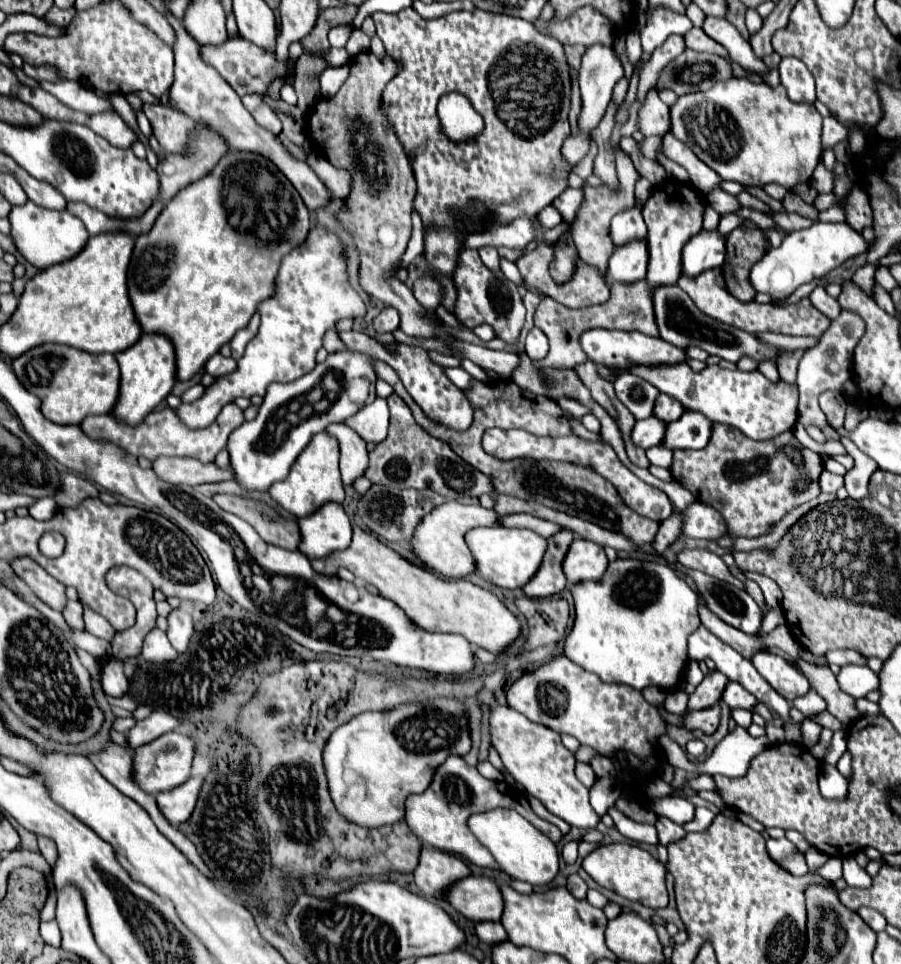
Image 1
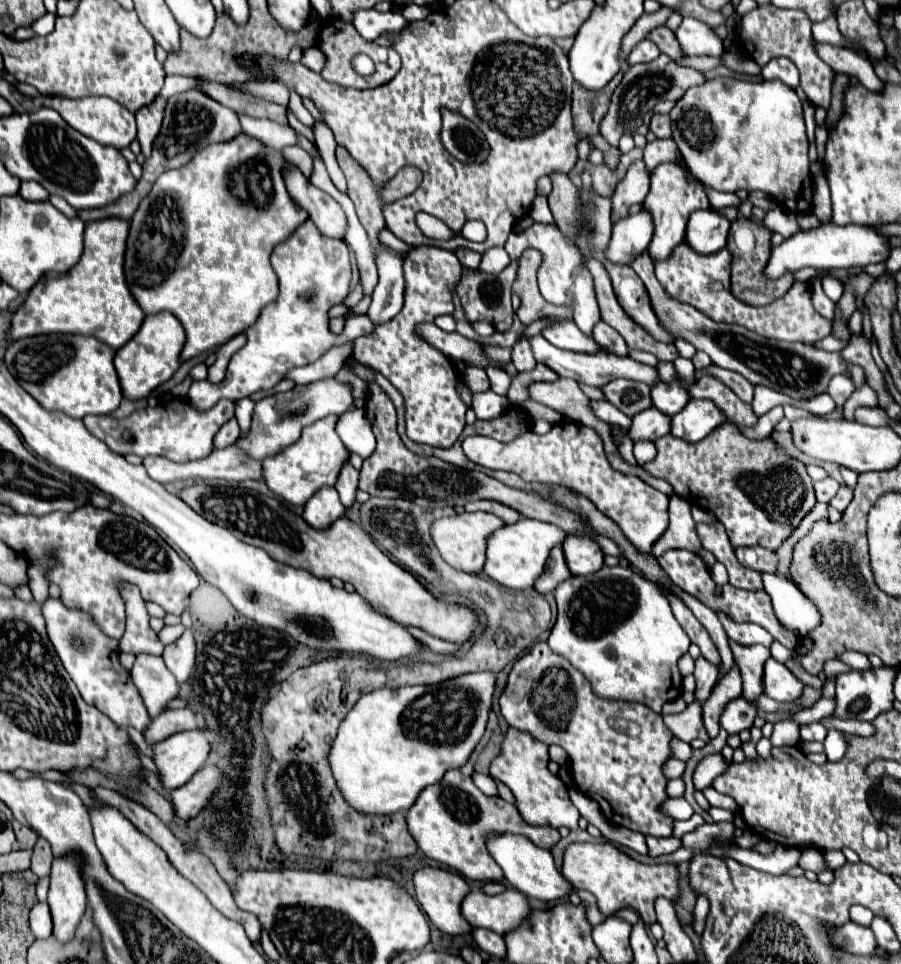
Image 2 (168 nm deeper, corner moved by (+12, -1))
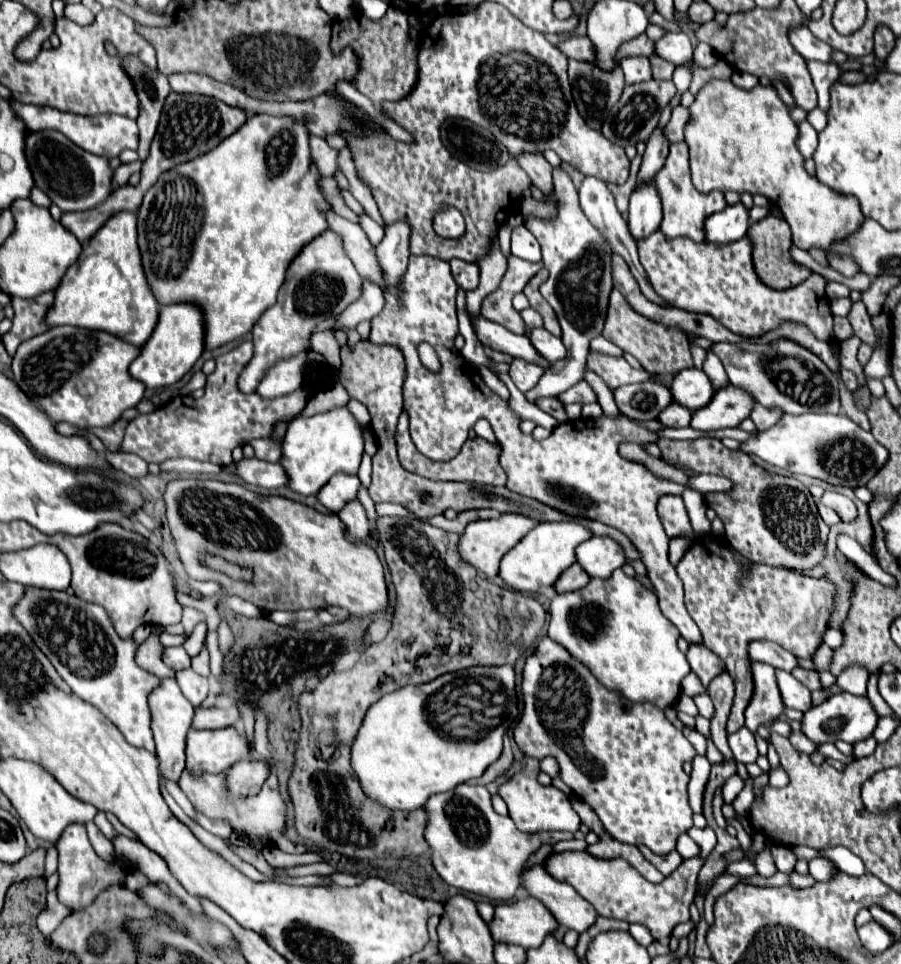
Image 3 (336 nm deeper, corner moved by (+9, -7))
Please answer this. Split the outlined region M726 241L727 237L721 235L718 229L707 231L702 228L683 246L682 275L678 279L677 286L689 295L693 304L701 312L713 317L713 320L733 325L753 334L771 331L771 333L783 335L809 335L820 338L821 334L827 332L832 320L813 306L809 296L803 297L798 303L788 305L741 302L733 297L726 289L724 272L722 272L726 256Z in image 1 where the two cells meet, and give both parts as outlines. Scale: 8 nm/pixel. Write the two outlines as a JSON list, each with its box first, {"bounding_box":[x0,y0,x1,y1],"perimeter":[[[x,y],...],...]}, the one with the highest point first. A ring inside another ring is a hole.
[{"bounding_box":[682,229,727,277],"perimeter":[[[718,229],[698,230],[682,249],[682,274],[696,277],[709,269],[723,267],[726,256],[727,237]]]},{"bounding_box":[677,267,831,338],"perimeter":[[[716,267],[699,273],[696,277],[682,274],[678,279],[677,286],[685,291],[686,295],[693,301],[693,304],[705,313],[706,316],[713,317],[713,320],[721,321],[727,325],[733,325],[748,331],[748,333],[759,334],[762,331],[771,333],[781,333],[783,335],[809,335],[820,338],[821,334],[827,332],[831,326],[831,319],[813,306],[809,296],[803,297],[798,303],[788,305],[762,304],[762,302],[741,302],[733,297],[726,289],[723,267]]]}]

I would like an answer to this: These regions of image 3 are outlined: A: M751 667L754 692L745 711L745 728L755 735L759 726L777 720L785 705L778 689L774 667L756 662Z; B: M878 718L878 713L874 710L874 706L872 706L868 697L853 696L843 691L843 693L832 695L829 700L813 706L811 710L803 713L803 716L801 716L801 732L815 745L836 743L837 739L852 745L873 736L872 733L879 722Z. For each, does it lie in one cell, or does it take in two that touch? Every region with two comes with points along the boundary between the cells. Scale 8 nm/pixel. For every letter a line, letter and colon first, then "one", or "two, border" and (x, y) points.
A: one
B: one

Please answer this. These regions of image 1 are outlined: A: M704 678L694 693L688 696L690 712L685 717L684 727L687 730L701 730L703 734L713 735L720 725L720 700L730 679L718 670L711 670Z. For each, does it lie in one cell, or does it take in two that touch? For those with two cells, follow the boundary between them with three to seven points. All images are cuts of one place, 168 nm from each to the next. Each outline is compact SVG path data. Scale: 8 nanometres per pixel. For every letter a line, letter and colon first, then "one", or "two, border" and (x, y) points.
A: two, border (719, 702), (704, 708), (690, 712)

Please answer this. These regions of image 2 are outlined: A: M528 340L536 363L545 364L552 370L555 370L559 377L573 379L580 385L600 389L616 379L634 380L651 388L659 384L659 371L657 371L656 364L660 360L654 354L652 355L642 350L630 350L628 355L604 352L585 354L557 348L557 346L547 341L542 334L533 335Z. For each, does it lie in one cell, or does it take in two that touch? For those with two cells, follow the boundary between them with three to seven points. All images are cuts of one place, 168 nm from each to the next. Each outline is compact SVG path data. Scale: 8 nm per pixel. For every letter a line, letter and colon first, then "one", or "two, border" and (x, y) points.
A: two, border (626, 355), (641, 361), (655, 367)

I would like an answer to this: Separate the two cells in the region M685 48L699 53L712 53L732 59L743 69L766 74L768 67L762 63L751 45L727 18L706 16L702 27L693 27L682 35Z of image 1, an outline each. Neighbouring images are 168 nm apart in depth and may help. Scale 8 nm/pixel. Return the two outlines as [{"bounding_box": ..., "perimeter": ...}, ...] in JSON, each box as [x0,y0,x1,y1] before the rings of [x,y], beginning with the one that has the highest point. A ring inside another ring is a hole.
[{"bounding_box":[700,16,768,75],"perimeter":[[[706,16],[700,28],[713,41],[725,47],[728,58],[739,63],[743,69],[761,75],[766,74],[768,67],[755,55],[748,40],[739,34],[739,30],[727,18]]]},{"bounding_box":[682,26,728,58],"perimeter":[[[694,26],[682,37],[684,38],[685,48],[698,51],[699,53],[712,53],[712,55],[728,58],[725,47],[722,47],[717,41],[713,41],[699,27]]]}]

